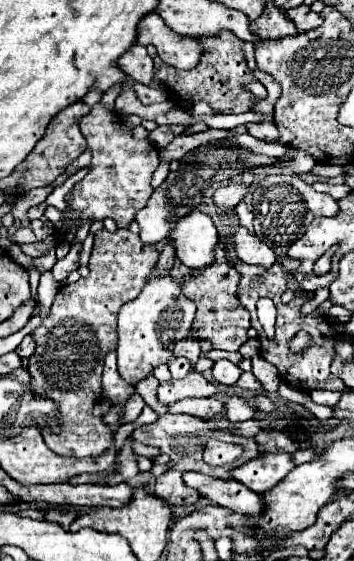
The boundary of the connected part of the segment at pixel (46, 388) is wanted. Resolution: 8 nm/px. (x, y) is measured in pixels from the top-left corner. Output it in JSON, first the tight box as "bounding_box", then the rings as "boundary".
{"bounding_box":[26,229,156,459],"boundary":[[[102,229],[94,237],[94,251],[88,263],[90,275],[60,287],[50,315],[32,333],[36,339],[36,351],[26,367],[32,377],[30,391],[36,397],[54,401],[62,417],[60,429],[40,429],[46,445],[54,453],[62,457],[94,459],[110,449],[112,433],[102,417],[92,413],[94,405],[102,399],[102,365],[106,353],[114,351],[118,343],[118,309],[140,293],[156,261],[156,247],[144,245],[130,229],[118,229],[116,233]]]}

